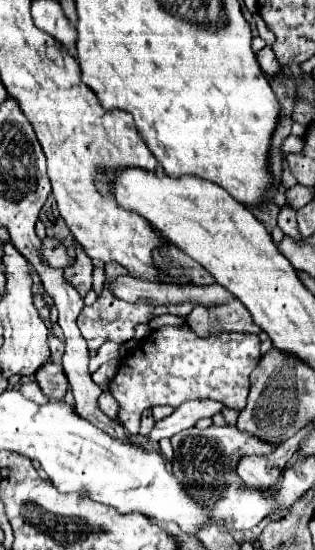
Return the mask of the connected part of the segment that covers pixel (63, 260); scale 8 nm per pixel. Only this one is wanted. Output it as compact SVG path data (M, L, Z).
M49 236L43 240L41 256L55 268L67 268L69 264L73 264L73 260L67 256L65 246L59 244L55 238L49 238Z

